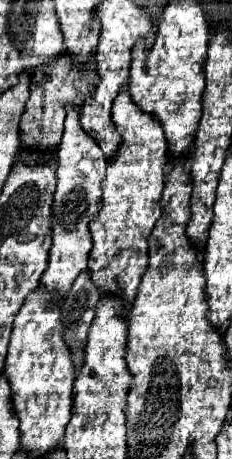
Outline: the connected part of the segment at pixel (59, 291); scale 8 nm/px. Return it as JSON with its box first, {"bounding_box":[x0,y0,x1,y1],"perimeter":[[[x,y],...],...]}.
{"bounding_box":[41,106,105,304],"perimeter":[[[67,106],[67,118],[65,118],[65,132],[61,146],[57,150],[57,188],[51,204],[51,252],[49,252],[49,266],[41,276],[41,284],[47,288],[47,292],[53,294],[53,302],[59,304],[71,290],[75,278],[87,270],[87,260],[91,252],[91,234],[89,234],[89,222],[95,212],[99,212],[101,202],[101,182],[105,176],[105,156],[91,140],[91,136],[81,128],[79,124],[79,110],[73,106]]]}

